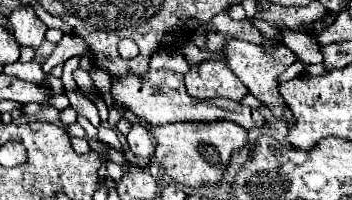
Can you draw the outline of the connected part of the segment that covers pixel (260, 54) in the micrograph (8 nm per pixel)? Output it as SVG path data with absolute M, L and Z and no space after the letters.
M228 40L228 44L224 46L222 50L228 58L228 66L232 68L232 72L244 82L244 86L264 104L264 106L270 106L270 110L274 112L274 116L282 116L284 110L286 110L286 104L284 104L284 98L280 98L280 92L278 92L278 74L282 74L290 64L294 64L298 58L296 54L284 46L284 44L276 44L276 46L270 46L270 48L264 48L264 46L258 46L258 44L250 44L250 42L244 42L244 40Z

